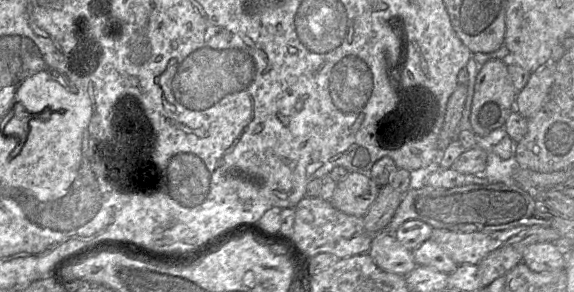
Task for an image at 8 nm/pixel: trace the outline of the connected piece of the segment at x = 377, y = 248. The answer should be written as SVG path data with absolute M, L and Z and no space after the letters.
M387 231L374 235L368 254L380 269L401 276L407 276L417 266L414 261L413 251L404 247L394 237L393 233Z

